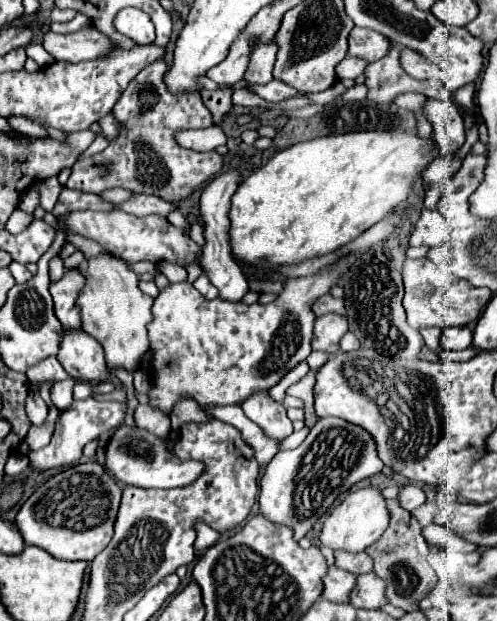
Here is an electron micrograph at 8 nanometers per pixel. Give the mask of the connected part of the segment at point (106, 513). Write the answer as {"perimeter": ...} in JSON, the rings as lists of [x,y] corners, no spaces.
{"perimeter":[[[98,461],[78,463],[38,487],[18,511],[16,525],[26,545],[36,545],[64,561],[92,561],[114,535],[120,495],[120,487]]]}

